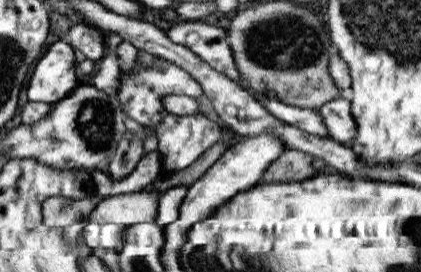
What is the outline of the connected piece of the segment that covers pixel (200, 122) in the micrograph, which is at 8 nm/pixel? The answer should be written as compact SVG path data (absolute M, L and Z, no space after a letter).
M168 114L162 123L156 127L159 141L158 151L162 155L163 170L161 177L169 177L172 173L185 170L206 154L206 151L216 147L222 141L224 129L218 123L210 121L206 115L174 115Z

